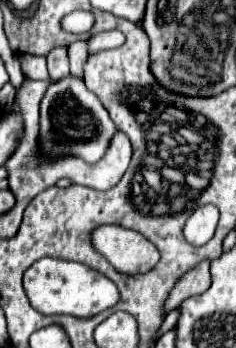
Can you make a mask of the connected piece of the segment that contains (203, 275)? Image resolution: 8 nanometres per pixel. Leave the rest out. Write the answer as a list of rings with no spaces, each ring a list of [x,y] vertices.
[[[200,261],[200,265],[196,265],[196,269],[192,269],[190,273],[186,273],[174,287],[174,291],[168,295],[168,301],[166,301],[166,309],[172,311],[178,307],[178,303],[184,299],[184,297],[190,297],[190,295],[196,295],[196,293],[204,293],[210,285],[210,261]]]

